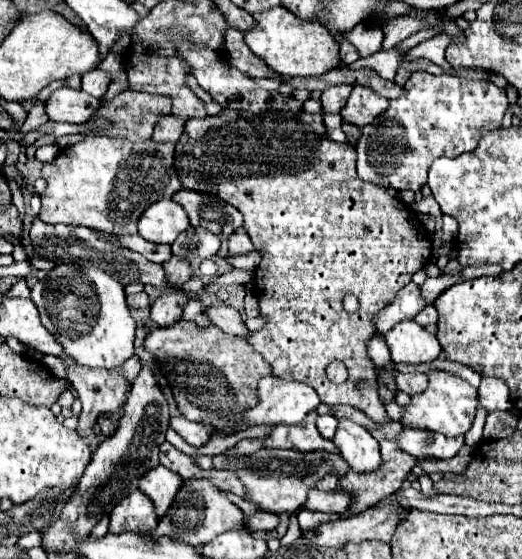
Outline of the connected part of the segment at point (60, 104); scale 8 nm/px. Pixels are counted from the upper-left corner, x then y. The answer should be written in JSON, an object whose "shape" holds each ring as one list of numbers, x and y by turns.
{"shape":[[61,87,55,89,45,101,45,111,51,121,63,123,85,123,101,107,101,101,87,95,81,89]]}

